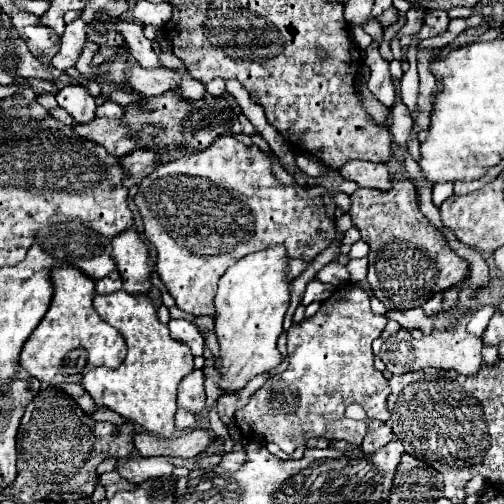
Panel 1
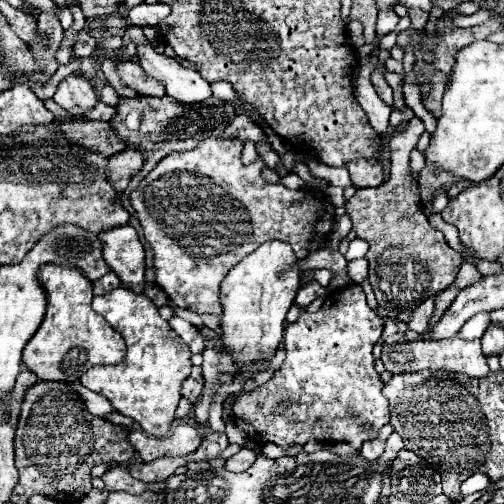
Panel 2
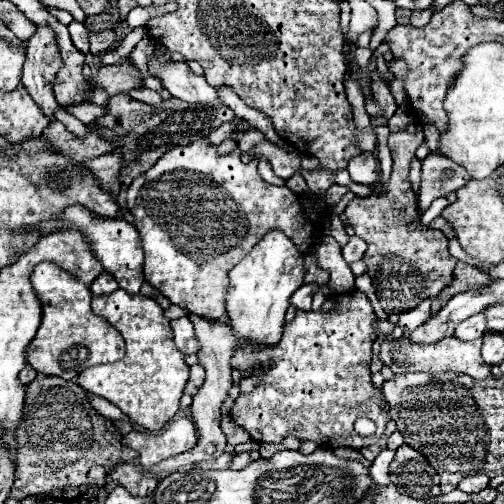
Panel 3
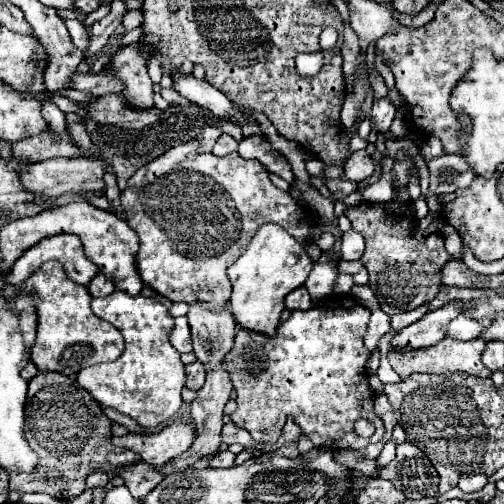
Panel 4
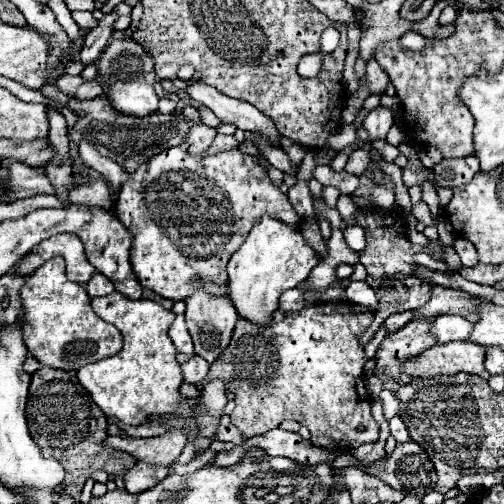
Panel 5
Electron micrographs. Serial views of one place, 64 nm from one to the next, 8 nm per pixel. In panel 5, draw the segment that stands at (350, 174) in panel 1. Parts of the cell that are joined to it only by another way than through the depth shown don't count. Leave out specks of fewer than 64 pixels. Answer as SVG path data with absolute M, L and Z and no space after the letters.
M356 148L354 152L350 152L348 156L348 162L346 162L346 172L354 174L354 176L360 176L364 170L368 170L372 164L372 150L368 148Z

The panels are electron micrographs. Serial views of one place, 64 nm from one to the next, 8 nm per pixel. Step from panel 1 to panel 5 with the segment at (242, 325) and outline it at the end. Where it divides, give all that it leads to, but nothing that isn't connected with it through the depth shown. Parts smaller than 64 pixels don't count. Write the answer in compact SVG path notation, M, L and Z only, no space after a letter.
M264 214L248 234L246 242L232 254L228 262L228 286L232 304L240 316L256 324L270 324L270 316L278 308L280 294L302 284L316 264L318 254L304 240L300 230L294 230L288 224Z

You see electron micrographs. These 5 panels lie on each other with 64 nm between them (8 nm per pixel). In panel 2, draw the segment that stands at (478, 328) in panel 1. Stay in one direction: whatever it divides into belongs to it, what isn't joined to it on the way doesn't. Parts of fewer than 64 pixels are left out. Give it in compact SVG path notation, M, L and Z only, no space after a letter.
M480 312L476 316L472 316L462 328L460 328L460 338L464 340L474 340L474 338L482 338L484 330L490 326L490 316L488 312Z

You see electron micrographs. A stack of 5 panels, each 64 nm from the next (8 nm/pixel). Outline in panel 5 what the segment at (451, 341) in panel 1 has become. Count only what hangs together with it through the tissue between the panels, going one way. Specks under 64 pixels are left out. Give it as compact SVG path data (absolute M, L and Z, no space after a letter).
M448 342L436 344L422 352L420 356L412 358L404 366L404 374L420 376L420 378L434 378L434 376L454 376L458 372L476 374L480 378L490 378L488 370L484 368L486 350L472 342Z

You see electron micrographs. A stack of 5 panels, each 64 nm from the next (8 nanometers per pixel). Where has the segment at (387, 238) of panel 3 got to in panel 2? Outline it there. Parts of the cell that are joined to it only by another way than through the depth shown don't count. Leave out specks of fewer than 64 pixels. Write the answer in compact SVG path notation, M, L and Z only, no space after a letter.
M412 118L404 132L398 132L388 138L392 174L386 178L386 184L376 188L360 188L346 202L346 214L352 220L352 228L358 238L370 244L366 254L370 272L368 280L376 294L376 300L382 308L396 316L400 312L414 310L426 298L436 296L446 290L458 274L462 256L448 246L444 234L428 224L428 218L420 204L418 184L410 176L410 152L416 148L416 142L424 134L424 124L420 118Z

